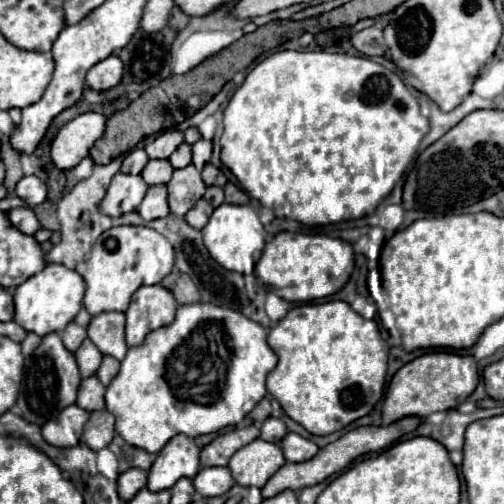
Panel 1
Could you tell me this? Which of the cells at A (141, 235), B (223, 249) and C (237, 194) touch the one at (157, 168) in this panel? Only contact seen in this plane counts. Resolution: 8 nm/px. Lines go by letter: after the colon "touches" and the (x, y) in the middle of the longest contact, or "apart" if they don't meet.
A: apart
B: apart
C: apart

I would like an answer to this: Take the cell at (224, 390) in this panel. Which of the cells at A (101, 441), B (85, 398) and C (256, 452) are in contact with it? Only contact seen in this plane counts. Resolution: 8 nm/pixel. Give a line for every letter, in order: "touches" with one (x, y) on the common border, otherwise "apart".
A: touches (114, 419)
B: touches (104, 397)
C: apart

